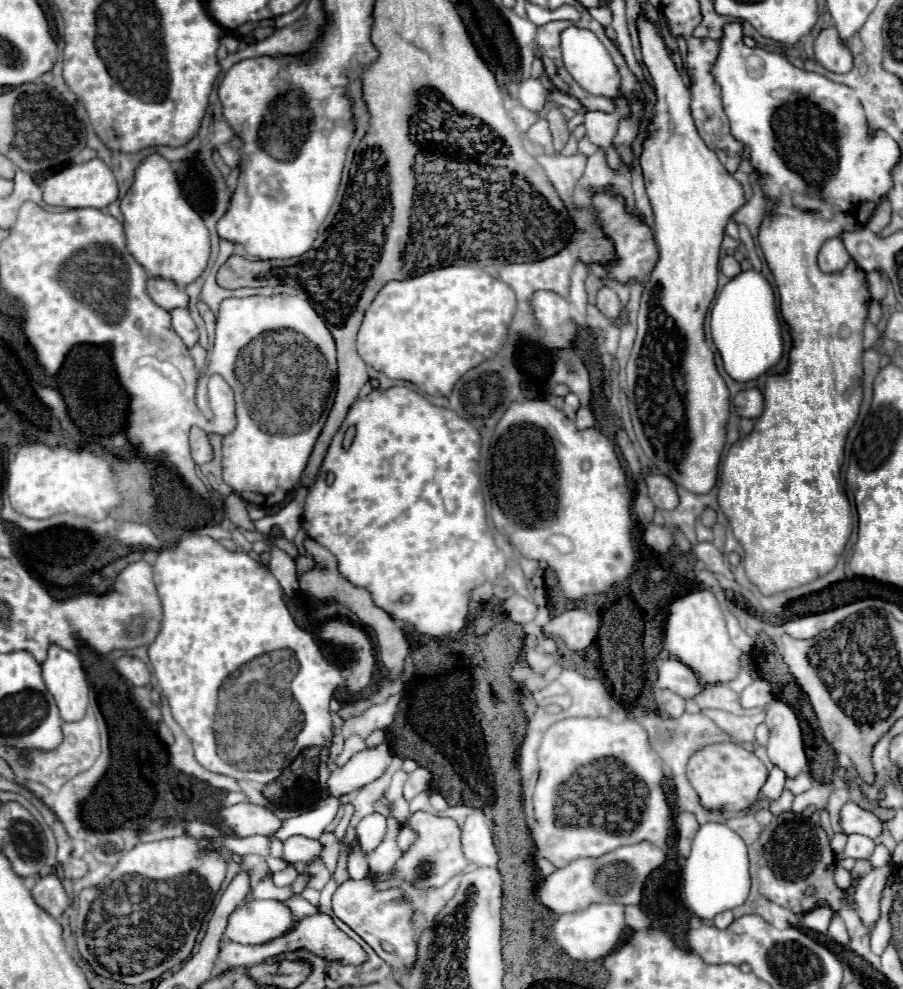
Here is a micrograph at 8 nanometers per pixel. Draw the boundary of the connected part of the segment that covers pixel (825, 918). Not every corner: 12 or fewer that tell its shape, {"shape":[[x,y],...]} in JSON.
{"shape":[[816,907],[802,917],[802,925],[826,933],[834,911]]}

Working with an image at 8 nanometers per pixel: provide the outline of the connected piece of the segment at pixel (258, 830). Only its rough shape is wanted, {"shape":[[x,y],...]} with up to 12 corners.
{"shape":[[238,803],[218,811],[240,837],[270,835],[282,821],[266,807]]}

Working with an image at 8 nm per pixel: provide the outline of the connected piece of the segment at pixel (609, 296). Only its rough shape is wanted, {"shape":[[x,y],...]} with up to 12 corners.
{"shape":[[610,287],[598,291],[596,305],[604,315],[622,323],[620,299]]}

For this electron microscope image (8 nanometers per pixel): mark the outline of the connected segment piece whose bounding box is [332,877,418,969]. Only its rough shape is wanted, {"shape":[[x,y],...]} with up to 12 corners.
{"shape":[[346,879],[334,915],[374,951],[388,941],[416,965],[418,933],[400,889]]}

